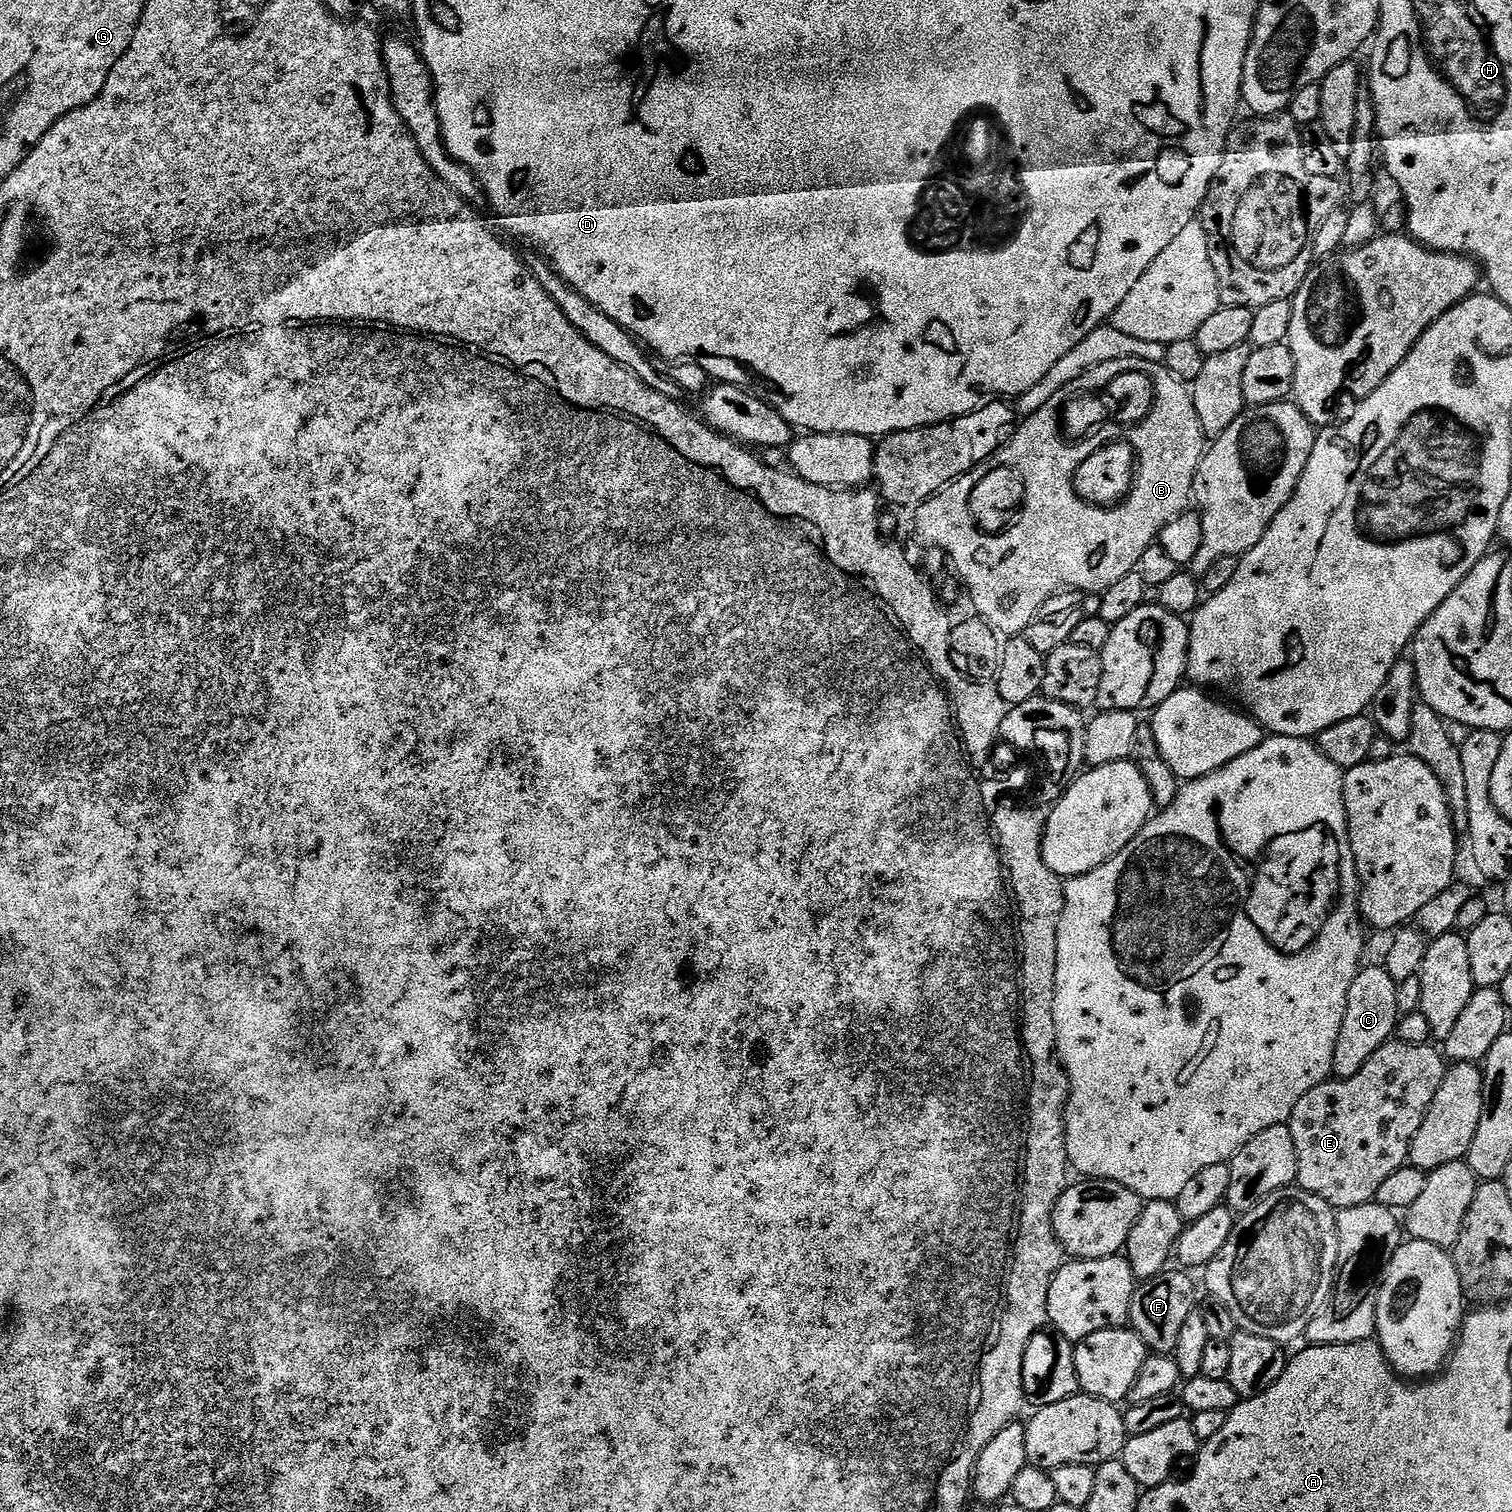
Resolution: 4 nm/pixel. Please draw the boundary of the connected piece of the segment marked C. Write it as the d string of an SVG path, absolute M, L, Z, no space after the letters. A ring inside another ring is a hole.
M1382 966L1376 968L1361 967L1354 982L1350 986L1350 994L1346 998L1346 1018L1342 1018L1342 1034L1338 1034L1338 1046L1334 1046L1334 1062L1332 1076L1337 1080L1354 1078L1384 1044L1389 1043L1397 1035L1402 1015L1398 1008L1398 985L1390 978L1388 971Z

